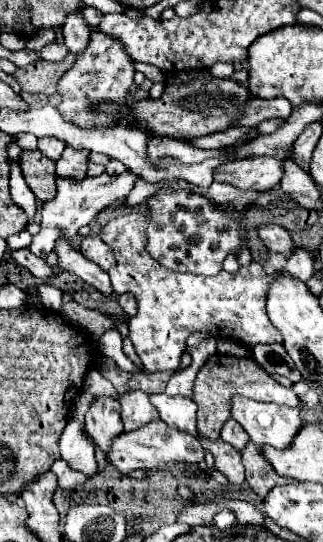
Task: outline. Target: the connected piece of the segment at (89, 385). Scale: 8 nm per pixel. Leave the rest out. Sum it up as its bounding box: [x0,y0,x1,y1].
[83,368,119,400]

